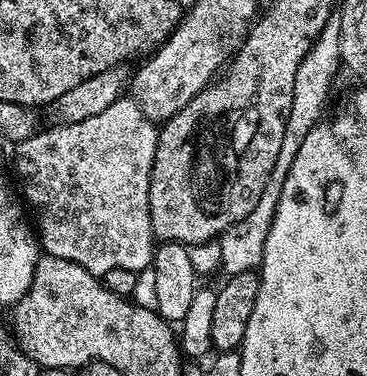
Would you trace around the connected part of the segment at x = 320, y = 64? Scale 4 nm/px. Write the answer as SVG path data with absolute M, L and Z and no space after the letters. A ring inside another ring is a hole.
M337 17L328 21L314 43L314 47L300 61L300 69L296 69L296 85L292 89L292 109L284 129L284 145L280 149L280 157L276 157L276 165L266 182L264 193L260 193L260 201L256 201L256 209L248 213L236 225L232 225L219 235L217 241L220 245L221 270L227 276L236 273L257 272L262 265L264 257L264 241L268 241L268 229L272 229L272 221L276 213L276 205L282 196L282 186L288 177L288 169L292 169L292 161L300 149L300 141L308 137L308 133L323 118L322 110L326 107L326 98L330 95L330 82L334 79L338 67L343 66L340 53L340 21Z

